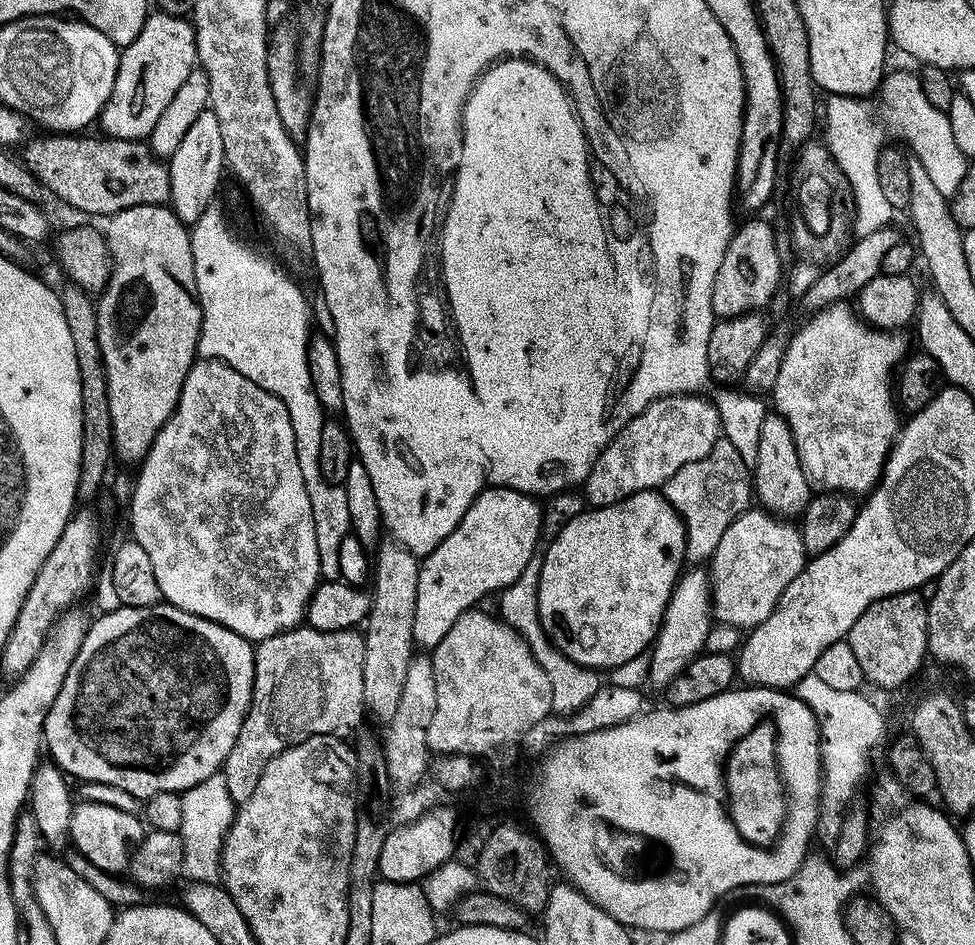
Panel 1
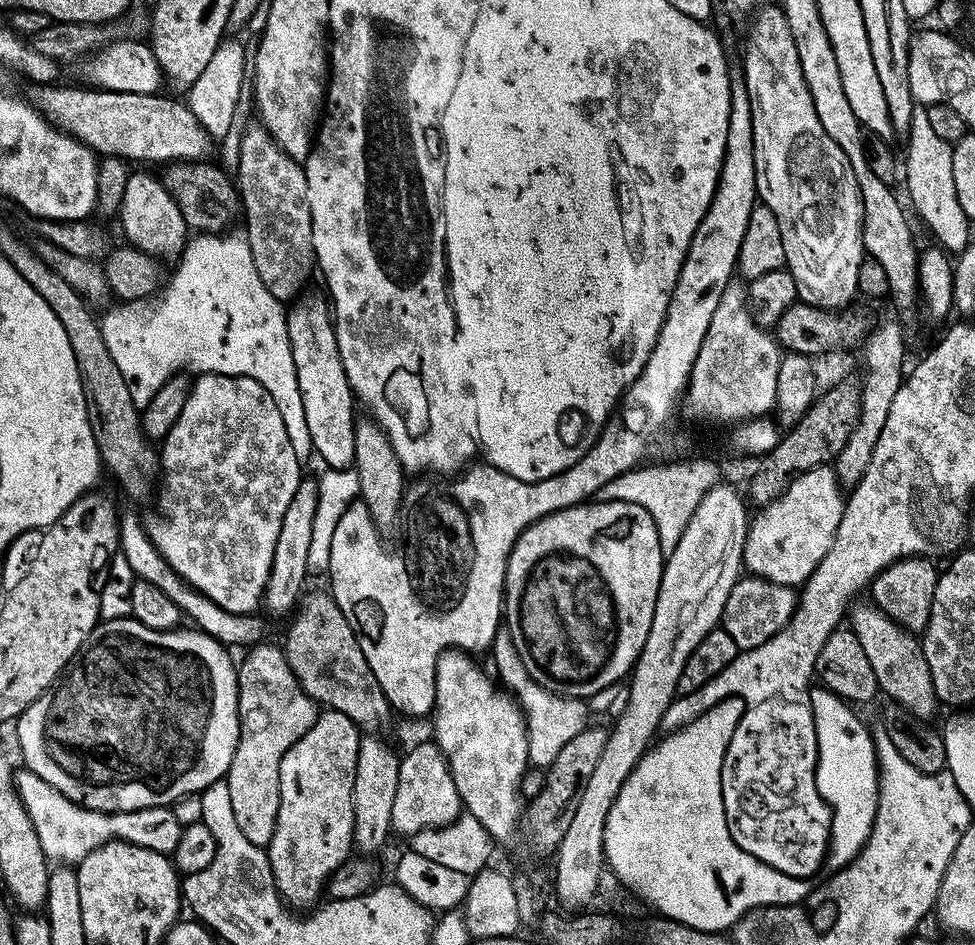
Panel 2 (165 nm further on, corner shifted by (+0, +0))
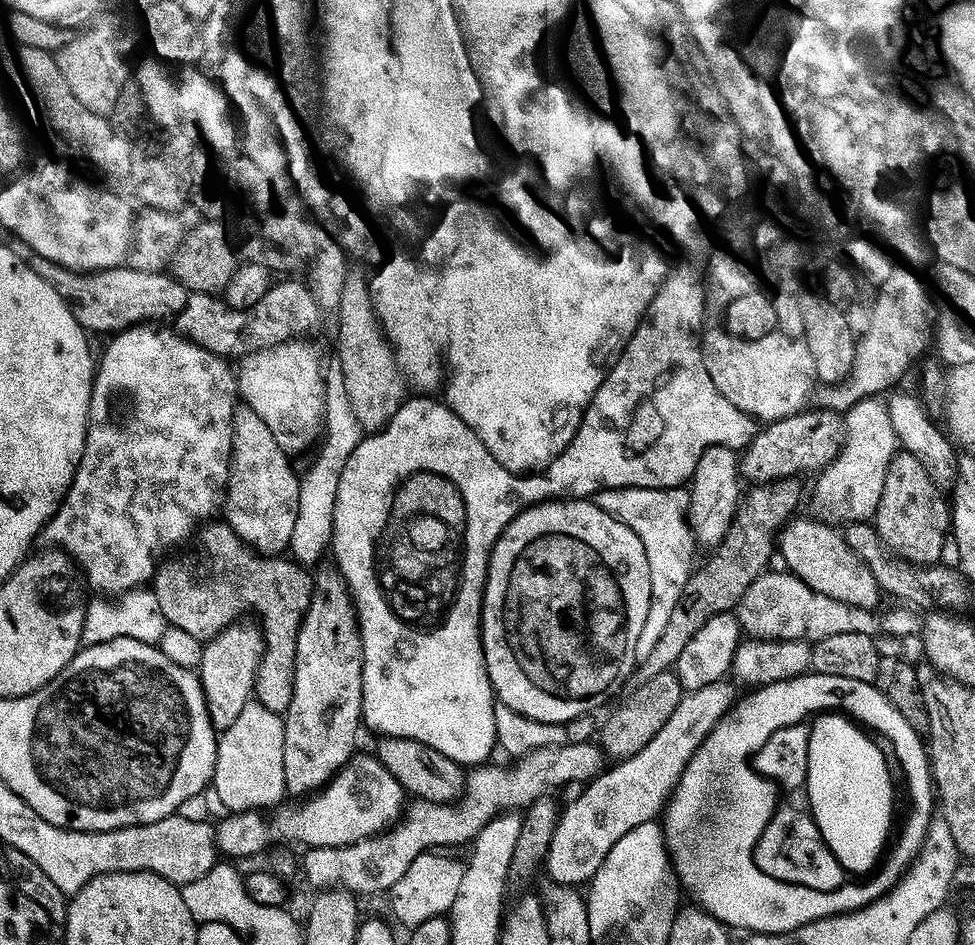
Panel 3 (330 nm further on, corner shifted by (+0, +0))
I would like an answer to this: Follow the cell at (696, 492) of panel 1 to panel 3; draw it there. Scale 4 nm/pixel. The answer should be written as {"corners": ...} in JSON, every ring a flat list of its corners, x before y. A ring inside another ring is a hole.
{"corners":[[687,487,678,488,604,488,596,493,594,503,602,510,618,518,638,536,642,542,642,550,646,552,646,566,650,570,650,610,646,614,646,622,642,626,642,634,638,634,638,642,634,642,634,661,645,660,650,649,655,646,662,629,678,603,678,598,686,586,688,577,694,571,692,564,692,529,688,526]]}

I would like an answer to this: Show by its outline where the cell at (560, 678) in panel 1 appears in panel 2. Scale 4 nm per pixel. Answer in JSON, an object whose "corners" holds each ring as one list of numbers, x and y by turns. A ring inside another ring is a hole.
{"corners":[[501,626,492,639,490,657,496,663,495,675,499,683,514,697,517,704,520,705,524,721,528,727,528,758,535,767,547,769,548,765,558,758,562,746,574,738,583,728,589,727,588,708,583,699,573,698,570,696,561,696,542,687,526,670,514,642,510,638,507,627]]}

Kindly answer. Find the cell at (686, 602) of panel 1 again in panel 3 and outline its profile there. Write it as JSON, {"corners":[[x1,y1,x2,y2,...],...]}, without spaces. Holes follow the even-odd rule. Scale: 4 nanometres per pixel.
{"corners":[[714,446,707,448,698,458,698,466,690,481,688,498,688,526,692,529,692,539,707,550,714,550,724,540,736,509,742,499,741,479,738,477,738,456,731,448]]}

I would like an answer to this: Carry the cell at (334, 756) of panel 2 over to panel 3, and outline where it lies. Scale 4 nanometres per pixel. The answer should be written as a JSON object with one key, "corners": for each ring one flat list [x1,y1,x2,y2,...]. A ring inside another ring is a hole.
{"corners":[[328,566,315,573,312,597,303,612,296,635,296,668,292,671,292,697,284,721,284,786,293,797,315,794,335,776,339,768,352,759,356,748,356,731,362,728,362,650,358,613,348,588,335,567]]}

